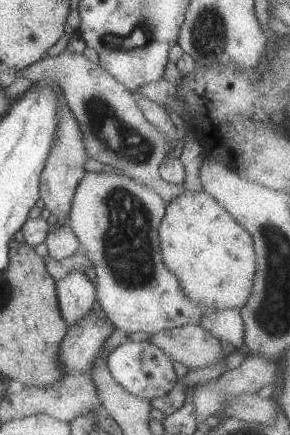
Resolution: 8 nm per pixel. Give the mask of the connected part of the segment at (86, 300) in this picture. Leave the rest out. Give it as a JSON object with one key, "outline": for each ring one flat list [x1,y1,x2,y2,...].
{"outline":[[70,272,56,282,60,312,68,326,75,326,94,309,96,287,85,273]]}

